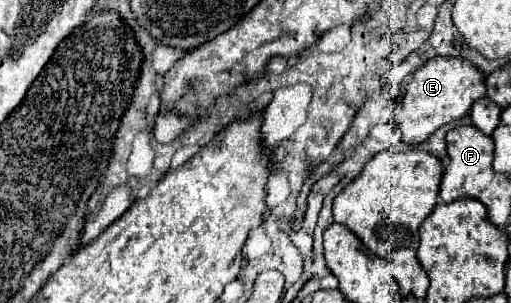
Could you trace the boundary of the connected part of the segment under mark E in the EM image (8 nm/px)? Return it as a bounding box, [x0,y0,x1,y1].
[394,58,486,144]

